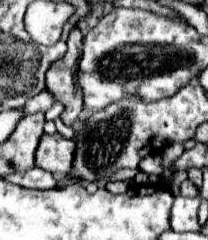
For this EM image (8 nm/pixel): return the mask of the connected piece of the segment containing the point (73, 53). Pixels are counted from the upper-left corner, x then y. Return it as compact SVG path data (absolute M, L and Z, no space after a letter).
M73 26L69 38L67 38L67 52L63 58L51 64L47 70L47 88L57 96L59 102L63 102L65 112L61 114L63 124L73 126L73 122L79 120L85 104L83 104L83 90L79 88L79 82L75 80L75 72L79 66L81 56L81 30L79 26Z

